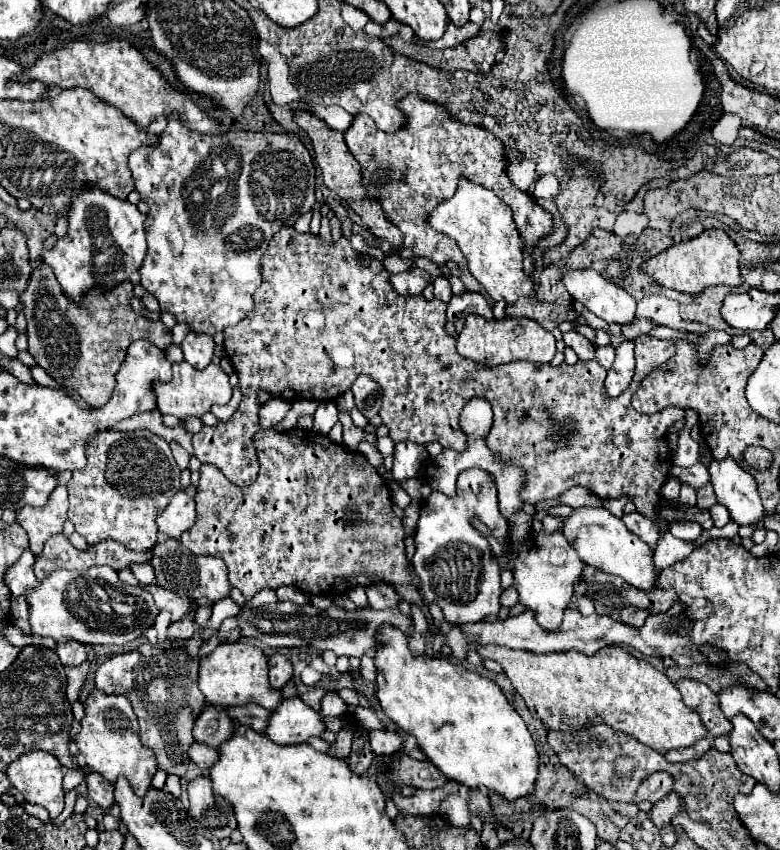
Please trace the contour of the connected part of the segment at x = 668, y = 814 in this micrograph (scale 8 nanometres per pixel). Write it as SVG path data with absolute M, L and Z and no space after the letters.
M669 793L665 799L661 799L661 801L657 801L657 803L653 805L653 809L651 809L651 821L653 821L653 825L655 825L657 829L665 829L665 827L671 823L671 819L673 819L681 809L683 809L681 797L679 797L677 793Z

